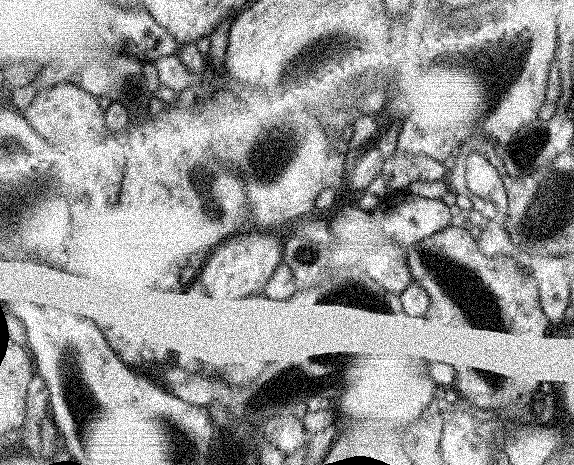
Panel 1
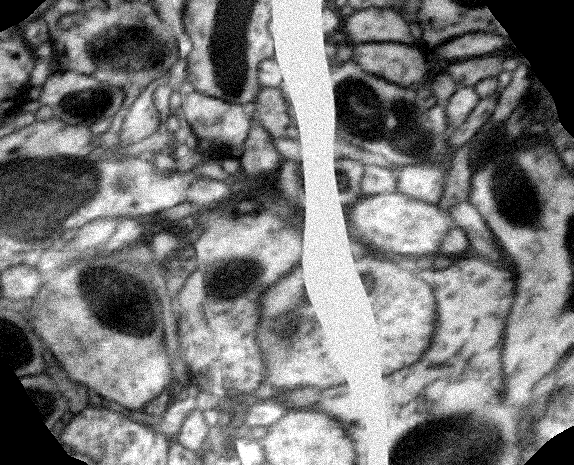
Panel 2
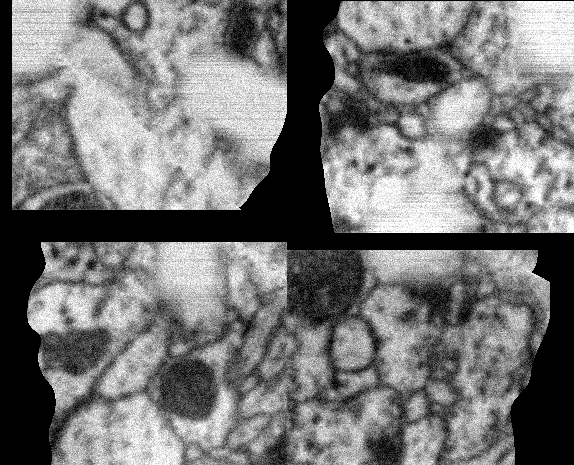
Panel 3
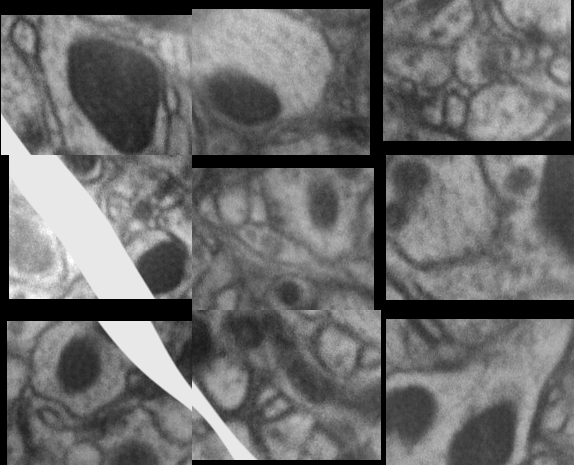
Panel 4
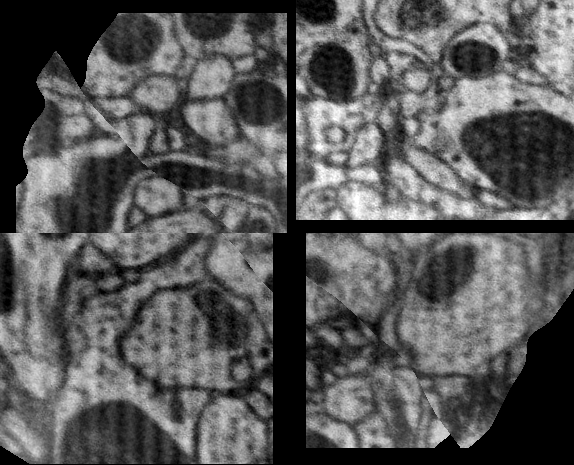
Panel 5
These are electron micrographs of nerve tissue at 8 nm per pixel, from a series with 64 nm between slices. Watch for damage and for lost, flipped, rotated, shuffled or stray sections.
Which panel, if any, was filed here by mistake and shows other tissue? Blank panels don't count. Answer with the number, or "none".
3

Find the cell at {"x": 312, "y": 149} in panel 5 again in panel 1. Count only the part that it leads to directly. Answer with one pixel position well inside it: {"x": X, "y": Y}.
{"x": 404, "y": 219}

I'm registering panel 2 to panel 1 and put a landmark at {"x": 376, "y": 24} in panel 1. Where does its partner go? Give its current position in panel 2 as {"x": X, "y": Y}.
{"x": 54, "y": 285}

